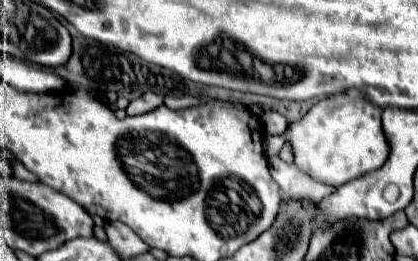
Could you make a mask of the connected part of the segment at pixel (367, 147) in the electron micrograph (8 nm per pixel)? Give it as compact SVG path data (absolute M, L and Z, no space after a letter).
M351 90L349 94L337 94L317 102L301 120L289 124L289 128L277 138L283 142L283 146L285 144L291 146L295 166L301 172L333 188L383 166L389 154L389 146L381 130L381 108L363 100L359 94L355 94L355 90Z

